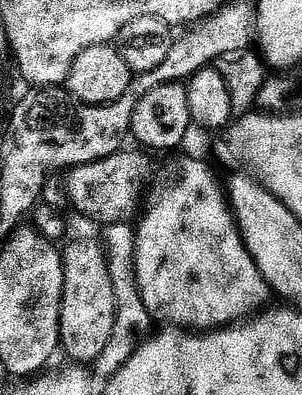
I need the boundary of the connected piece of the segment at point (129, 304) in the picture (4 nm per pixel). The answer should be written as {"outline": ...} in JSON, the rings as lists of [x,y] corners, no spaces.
{"outline":[[[121,222],[107,225],[103,232],[102,243],[108,253],[110,282],[114,282],[116,317],[110,340],[106,342],[106,348],[95,360],[94,368],[101,377],[107,378],[113,376],[140,349],[140,345],[149,339],[154,321],[146,310],[146,302],[142,302],[142,294],[136,281],[136,228],[131,223]]]}

